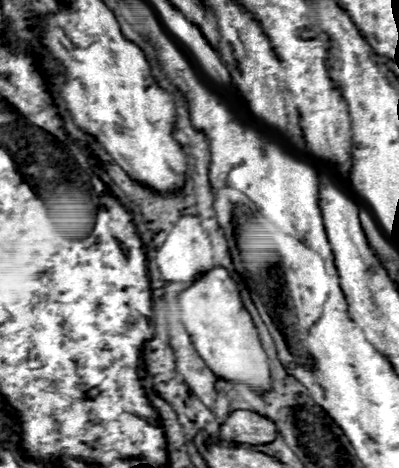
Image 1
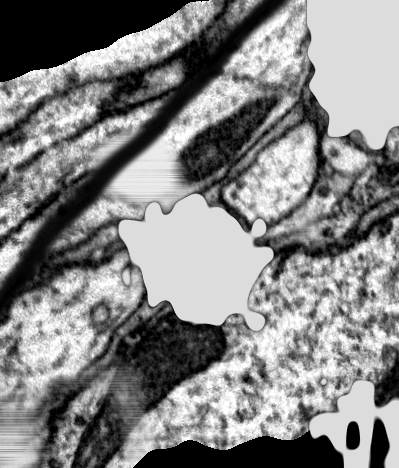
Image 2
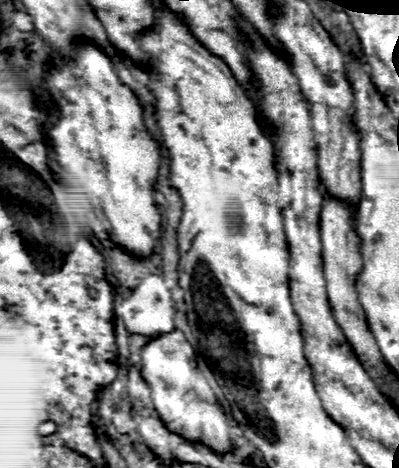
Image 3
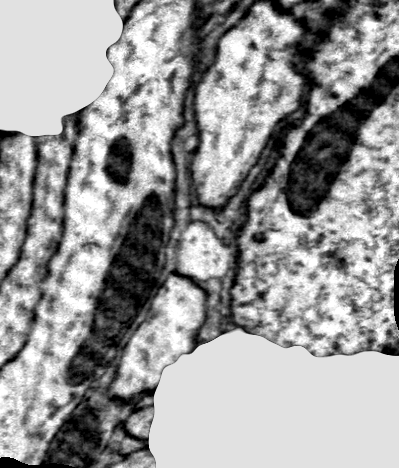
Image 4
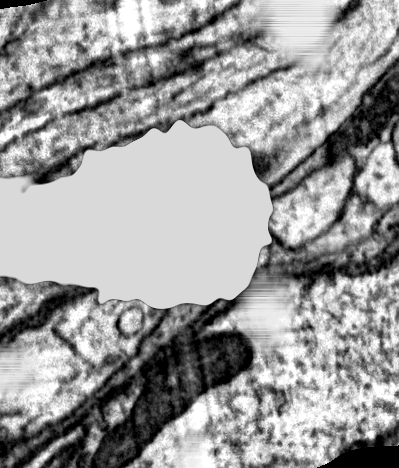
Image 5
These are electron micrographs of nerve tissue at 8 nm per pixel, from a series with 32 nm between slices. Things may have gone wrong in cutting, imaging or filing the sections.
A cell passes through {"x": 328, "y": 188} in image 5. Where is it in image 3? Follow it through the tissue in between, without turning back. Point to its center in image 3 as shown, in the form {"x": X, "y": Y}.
{"x": 188, "y": 406}

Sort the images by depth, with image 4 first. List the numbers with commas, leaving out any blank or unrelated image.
4, 3, 1, 2, 5

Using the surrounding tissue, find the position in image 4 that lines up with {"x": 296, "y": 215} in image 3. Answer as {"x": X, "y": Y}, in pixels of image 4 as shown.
{"x": 58, "y": 153}

